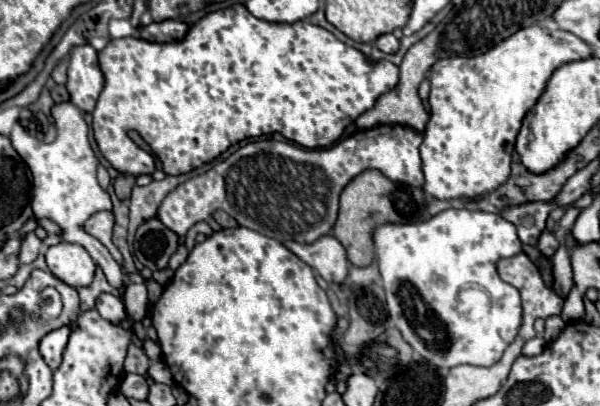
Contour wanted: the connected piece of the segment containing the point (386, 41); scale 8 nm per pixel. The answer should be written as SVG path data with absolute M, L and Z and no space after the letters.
M391 33L381 35L381 37L375 41L375 45L377 45L383 53L395 53L395 51L399 49L399 41L397 41L397 37L391 35Z

